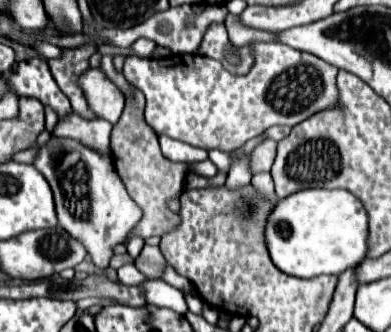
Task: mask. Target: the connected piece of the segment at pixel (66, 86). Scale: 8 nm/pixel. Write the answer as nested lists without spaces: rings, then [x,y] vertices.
[[[84,44],[79,48],[62,49],[63,58],[57,60],[49,60],[49,68],[53,72],[55,82],[59,84],[61,92],[67,94],[73,110],[77,114],[81,114],[83,118],[95,118],[83,98],[83,92],[77,86],[77,76],[85,70],[89,70],[89,56],[92,56],[97,51],[97,46],[94,44]]]

